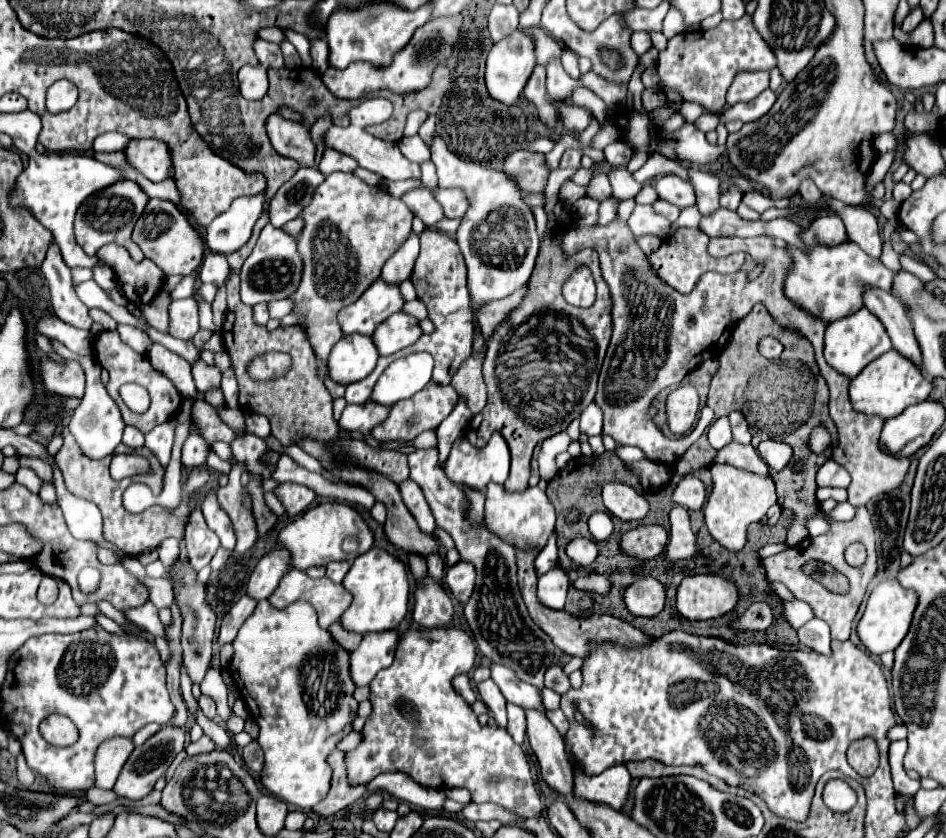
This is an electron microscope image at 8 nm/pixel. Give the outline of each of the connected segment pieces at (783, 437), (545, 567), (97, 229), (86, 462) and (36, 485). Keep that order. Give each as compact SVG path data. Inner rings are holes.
M757 303L751 313L741 319L731 335L727 347L719 353L719 369L711 379L707 405L715 411L715 419L731 413L741 411L753 432L751 444L756 449L759 443L767 437L787 443L795 455L805 455L809 435L815 427L823 425L829 427L833 441L837 439L835 423L829 417L829 389L825 379L819 373L819 367L813 357L811 343L795 333L781 329L769 311ZM765 335L775 337L785 345L779 361L771 361L759 355L757 341Z
M555 533L549 537L547 545L545 545L545 551L537 555L535 559L535 569L539 575L543 575L545 571L549 571L549 567L553 567L557 561L557 541L555 541Z
M119 179L117 183L89 195L89 199L85 199L85 203L81 203L81 207L77 209L75 215L75 225L73 225L73 233L75 233L75 241L81 245L81 249L87 255L95 255L99 251L99 247L107 245L107 243L117 243L123 245L133 261L141 261L143 253L141 249L131 241L131 231L133 225L137 223L137 219L141 217L145 205L147 205L149 197L143 193L143 189L129 179Z
M71 435L64 436L63 447L56 453L55 460L60 470L63 471L65 483L67 483L67 487L69 487L71 493L75 493L75 495L79 495L79 497L83 497L83 499L89 499L89 501L97 501L97 507L99 507L101 513L103 513L103 535L105 535L105 539L111 541L111 543L115 543L115 545L117 545L121 551L125 551L127 555L139 555L139 553L143 553L143 551L147 551L147 549L155 549L155 547L159 547L161 541L167 539L167 537L175 537L175 539L181 541L183 529L185 529L185 523L187 523L187 517L189 517L191 511L193 511L193 509L191 509L191 497L193 497L193 493L195 493L197 489L201 489L201 487L207 483L207 479L209 479L209 475L211 475L209 467L207 467L207 465L201 465L201 467L187 467L187 469L185 469L185 473L183 473L183 501L179 503L179 507L177 507L175 511L167 511L165 507L153 505L153 507L145 509L143 513L133 515L133 513L129 513L129 511L123 507L123 501L121 501L123 491L125 491L133 481L139 481L139 483L147 485L147 487L153 491L153 495L159 495L161 489L163 489L163 481L165 481L165 467L159 463L159 459L157 459L147 447L143 447L143 449L131 449L131 447L127 447L127 445L121 443L121 445L117 447L117 453L123 453L123 451L125 451L125 453L137 451L137 453L149 455L149 461L151 461L155 473L153 473L153 475L133 475L133 477L115 481L115 479L111 479L111 475L109 475L111 455L107 455L105 459L89 459L89 457L81 451L81 447L77 447L77 441L75 441Z
M21 467L19 471L17 471L17 483L21 483L21 485L25 485L31 493L39 493L39 489L41 489L41 485L43 485L43 481L37 477L37 473L33 471L33 469L29 469L29 467Z

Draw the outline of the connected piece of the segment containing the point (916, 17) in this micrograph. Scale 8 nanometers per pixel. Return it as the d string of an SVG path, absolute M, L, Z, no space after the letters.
M917 7L917 9L913 9L909 15L907 15L907 19L903 21L903 25L901 25L901 29L905 31L905 33L911 33L919 23L923 21L923 13L921 13L921 9Z

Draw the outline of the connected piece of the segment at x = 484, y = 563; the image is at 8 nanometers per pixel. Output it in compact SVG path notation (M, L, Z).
M417 449L408 455L409 477L423 489L425 499L433 511L437 527L445 529L461 553L461 559L467 559L477 569L477 585L475 591L465 605L465 617L473 631L473 637L481 649L481 653L495 663L501 663L517 673L519 679L535 685L543 691L543 675L551 663L555 663L555 645L529 617L527 607L523 603L519 585L517 585L517 557L515 549L501 541L497 535L489 535L487 527L475 529L463 515L465 493L459 487L453 487L449 479L445 479L445 471L437 465L439 451Z

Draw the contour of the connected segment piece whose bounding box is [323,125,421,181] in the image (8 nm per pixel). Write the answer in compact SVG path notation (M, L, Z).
M333 125L331 129L327 129L323 133L323 143L325 147L331 147L335 151L341 151L349 157L353 157L359 167L367 169L367 171L373 171L377 175L381 175L383 179L387 181L399 181L399 179L415 179L415 177L421 177L421 171L419 171L419 165L409 161L407 157L403 157L403 153L399 151L399 147L395 143L389 143L389 141L383 141L379 137L373 137L369 135L365 129L361 127L355 127L355 125L349 125L349 127L337 127Z

